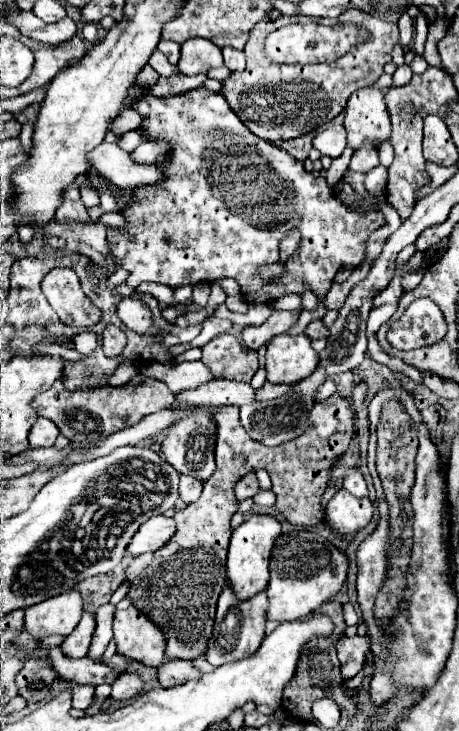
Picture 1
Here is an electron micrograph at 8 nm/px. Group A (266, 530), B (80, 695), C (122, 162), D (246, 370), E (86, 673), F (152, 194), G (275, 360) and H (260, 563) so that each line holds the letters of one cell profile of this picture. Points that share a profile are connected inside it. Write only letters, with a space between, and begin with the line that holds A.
A H
B
C
D
E
F
G

